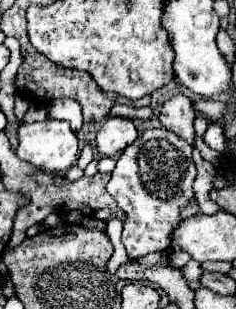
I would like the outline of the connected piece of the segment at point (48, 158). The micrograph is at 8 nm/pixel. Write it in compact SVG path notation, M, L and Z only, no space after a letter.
M47 118L43 122L33 122L33 124L27 124L27 126L19 126L17 156L21 160L33 164L35 168L43 170L43 172L61 174L61 172L67 172L71 166L77 164L77 158L79 158L79 138L71 130L69 122L65 122L65 120Z

